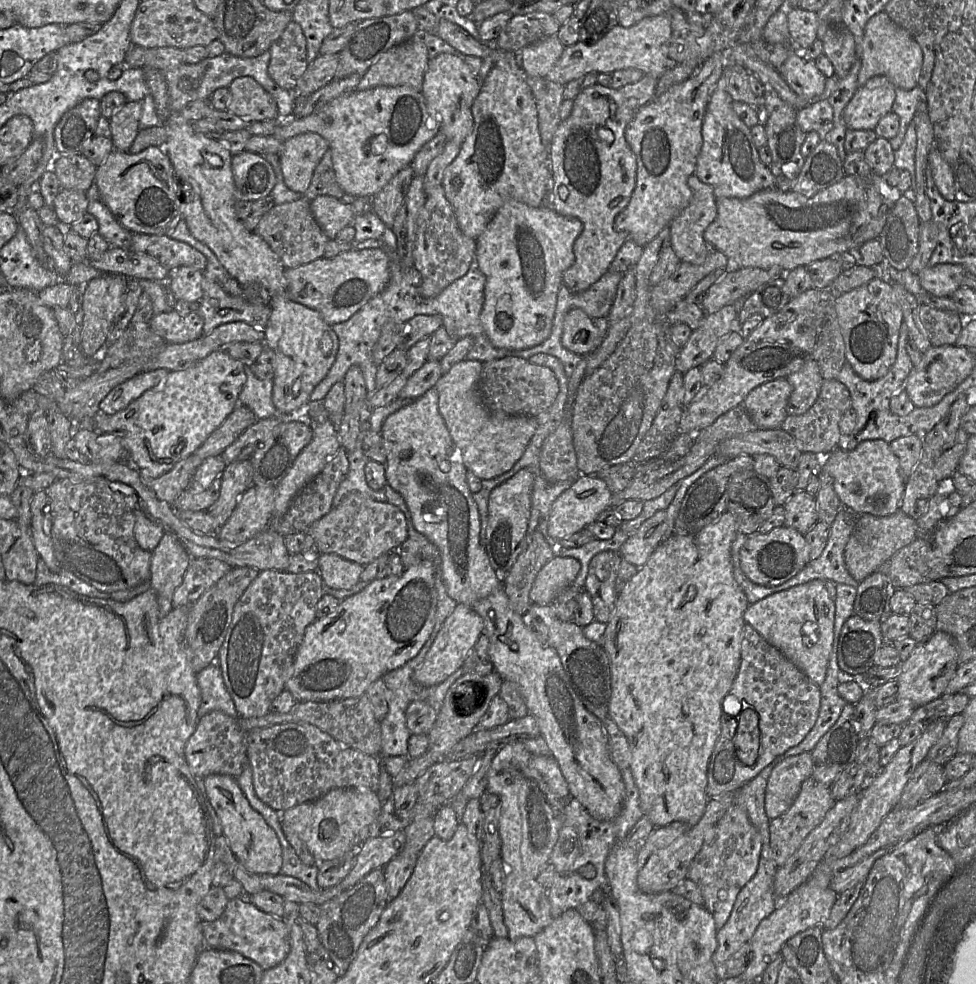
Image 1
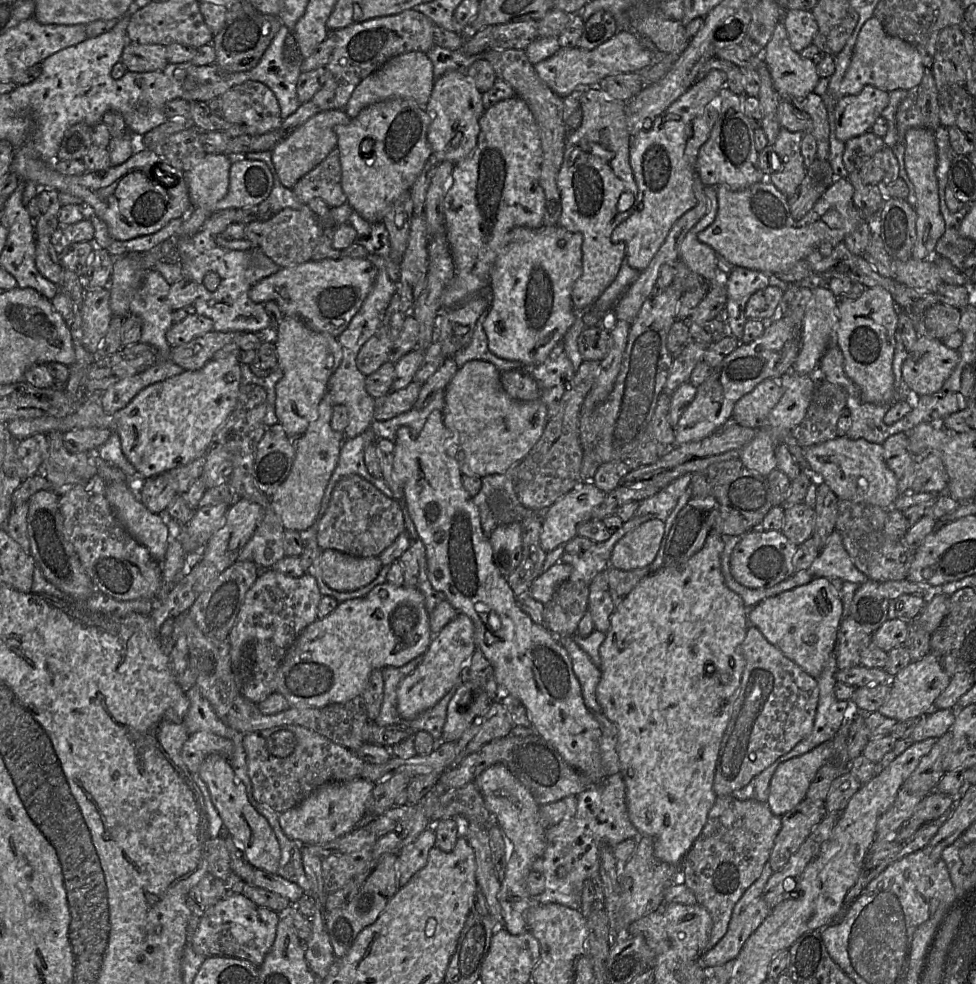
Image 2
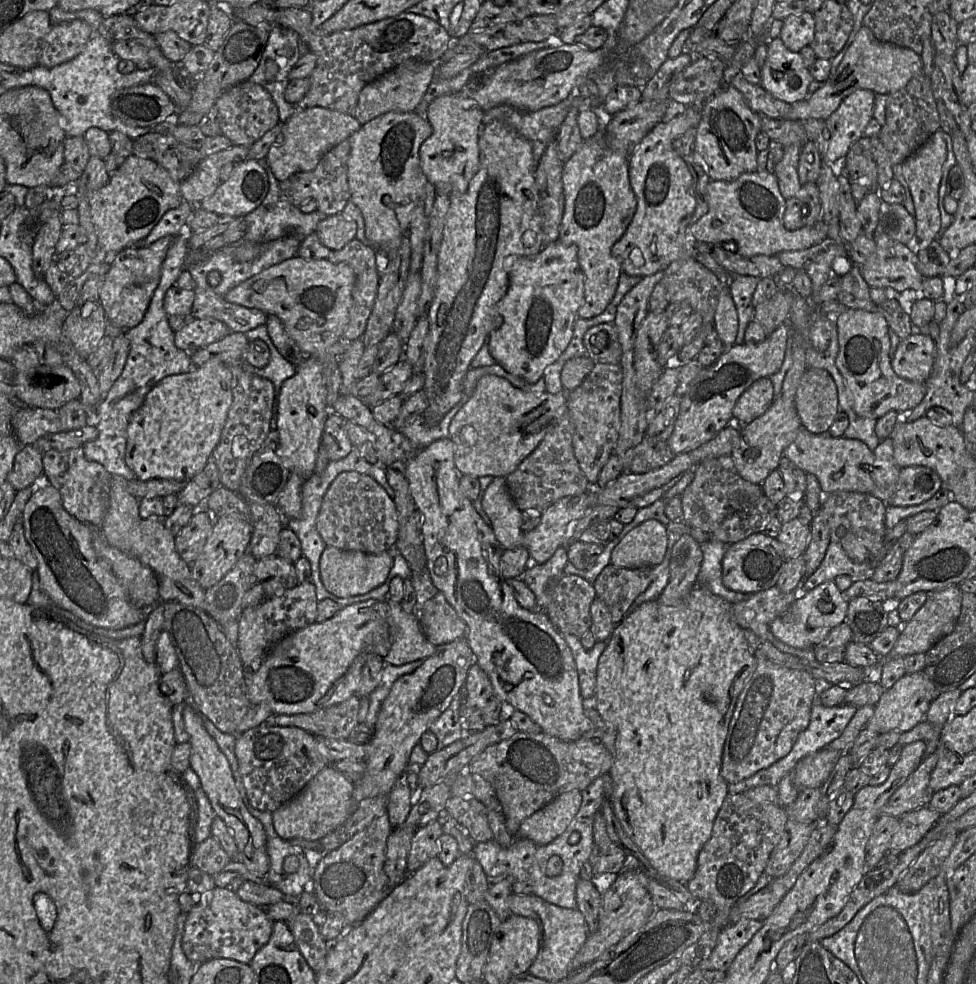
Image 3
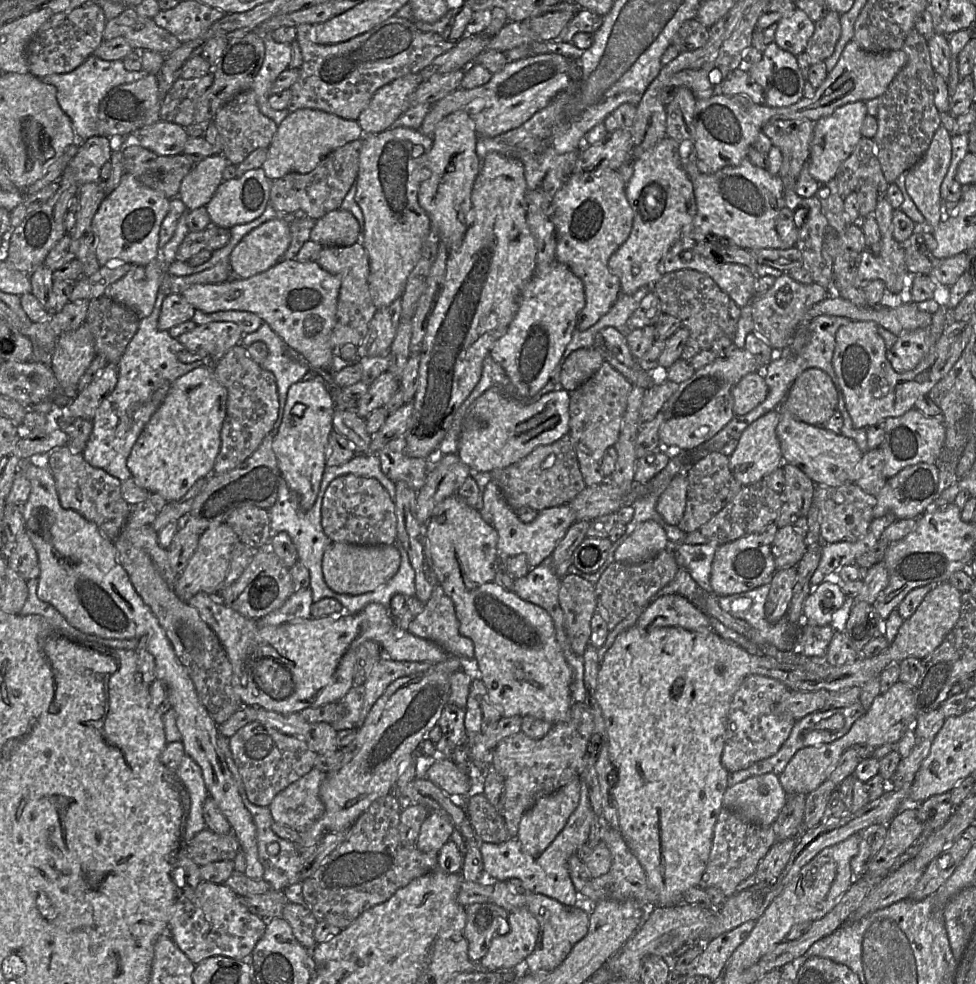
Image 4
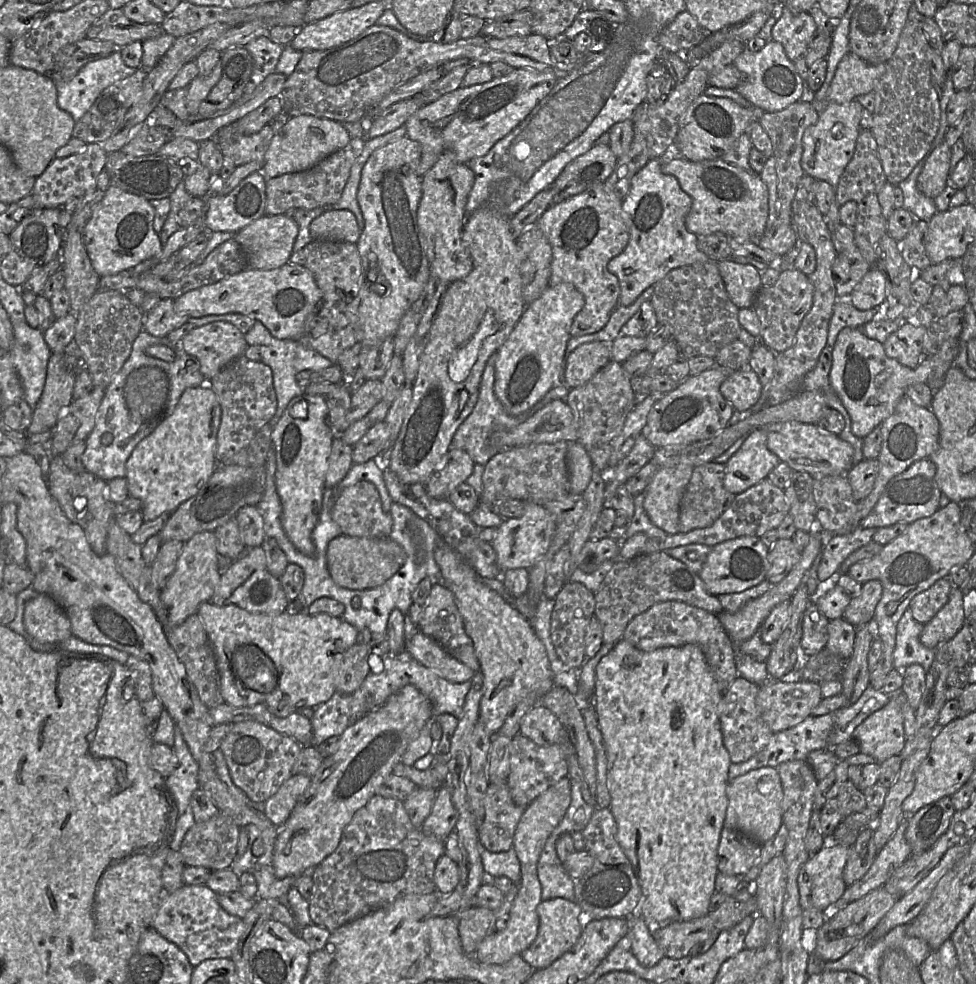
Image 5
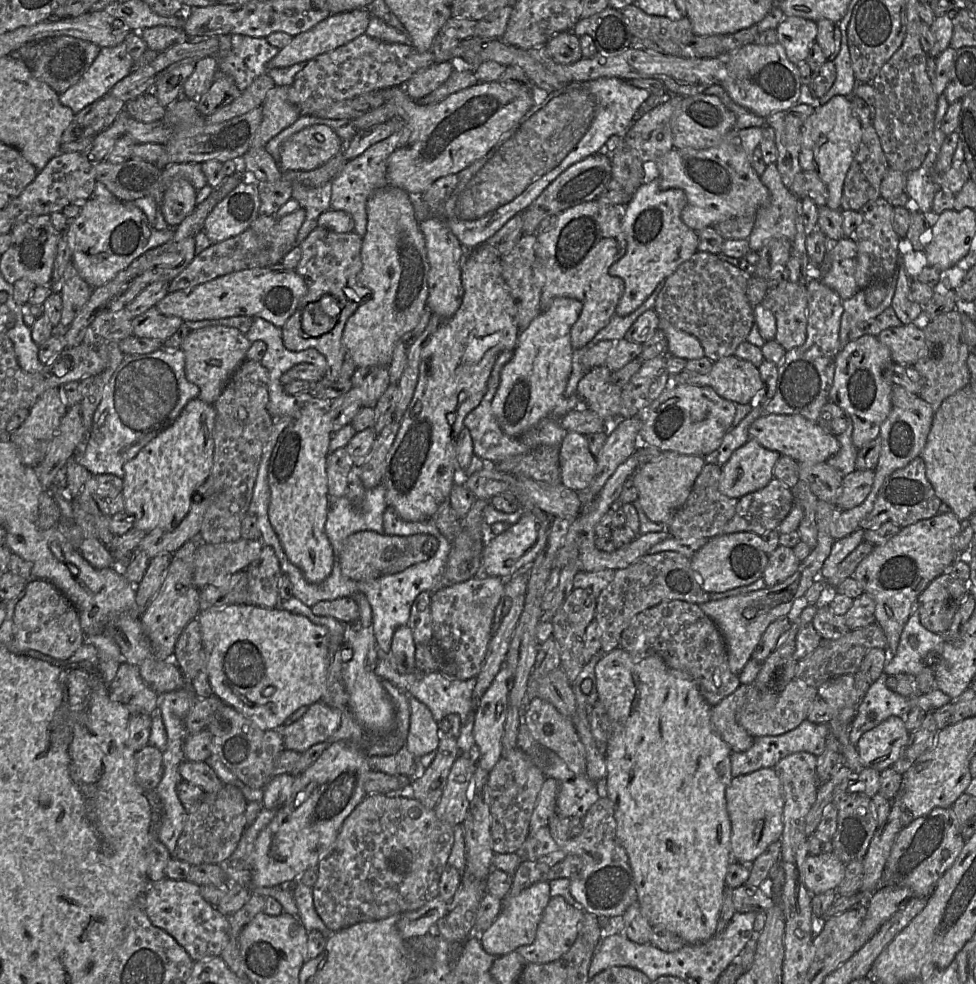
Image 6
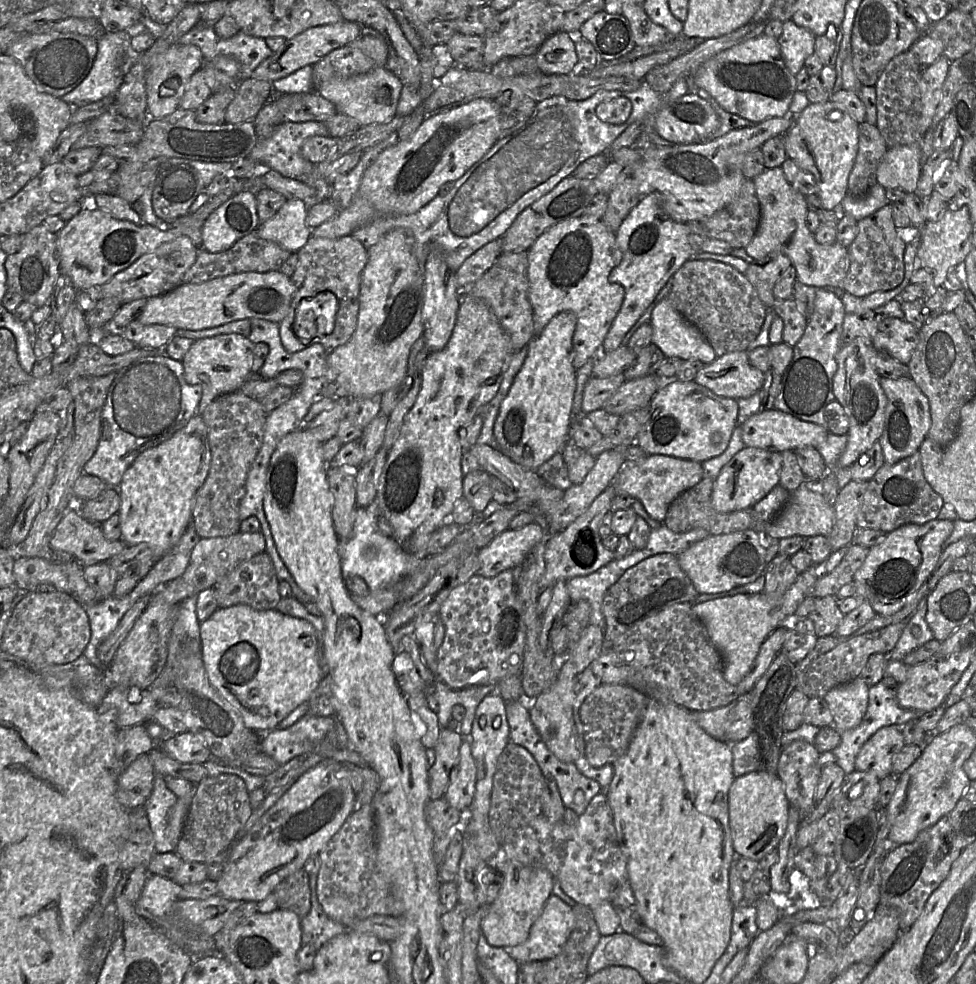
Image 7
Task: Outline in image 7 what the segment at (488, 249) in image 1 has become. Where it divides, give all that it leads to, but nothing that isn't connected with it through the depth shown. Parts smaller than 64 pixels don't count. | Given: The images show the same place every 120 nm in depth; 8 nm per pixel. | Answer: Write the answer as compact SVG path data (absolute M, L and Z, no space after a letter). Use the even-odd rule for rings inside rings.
M564 311L553 317L543 331L527 345L527 356L514 378L507 396L500 404L494 422L494 436L500 450L524 468L536 471L539 466L561 451L570 439L571 409L576 390L576 369L573 366L573 334L577 318Z

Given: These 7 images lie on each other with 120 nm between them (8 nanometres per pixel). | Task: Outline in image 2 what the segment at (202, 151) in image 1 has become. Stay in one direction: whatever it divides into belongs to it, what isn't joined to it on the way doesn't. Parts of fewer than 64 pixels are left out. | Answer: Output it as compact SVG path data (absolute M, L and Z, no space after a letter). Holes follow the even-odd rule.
M226 153L206 154L184 172L192 208L212 208L225 197L233 158ZM284 316L274 339L277 363L283 376L275 386L275 413L291 438L302 436L315 418L317 407L325 396L327 382L342 360L342 348L338 338L317 332L300 319Z

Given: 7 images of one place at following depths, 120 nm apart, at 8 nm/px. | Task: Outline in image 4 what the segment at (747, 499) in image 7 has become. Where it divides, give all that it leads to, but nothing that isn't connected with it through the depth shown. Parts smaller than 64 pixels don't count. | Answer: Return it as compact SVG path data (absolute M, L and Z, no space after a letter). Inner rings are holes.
M779 409L768 412L748 426L739 437L738 445L730 456L729 466L732 475L741 485L755 484L782 467L784 460L776 432L780 416Z

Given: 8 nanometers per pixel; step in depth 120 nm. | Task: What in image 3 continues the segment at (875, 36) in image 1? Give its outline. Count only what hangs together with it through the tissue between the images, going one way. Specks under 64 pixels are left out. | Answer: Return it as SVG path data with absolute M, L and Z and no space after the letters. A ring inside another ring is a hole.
M862 26L858 31L854 41L846 51L842 61L833 75L823 83L823 86L809 95L806 99L791 104L790 110L783 119L804 121L806 119L828 119L831 114L839 107L840 103L847 96L858 90L871 90L875 94L890 95L906 86L906 84L918 73L922 72L921 57L913 50L895 45L889 42L878 40L873 32L866 26Z

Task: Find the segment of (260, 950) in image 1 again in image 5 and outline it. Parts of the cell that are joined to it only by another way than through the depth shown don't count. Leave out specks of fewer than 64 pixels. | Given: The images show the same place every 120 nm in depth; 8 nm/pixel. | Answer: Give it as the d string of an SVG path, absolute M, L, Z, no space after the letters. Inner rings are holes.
M206 884L184 885L173 893L164 893L153 928L178 946L193 967L208 959L231 959L245 932L243 919L227 913L218 903L217 894Z

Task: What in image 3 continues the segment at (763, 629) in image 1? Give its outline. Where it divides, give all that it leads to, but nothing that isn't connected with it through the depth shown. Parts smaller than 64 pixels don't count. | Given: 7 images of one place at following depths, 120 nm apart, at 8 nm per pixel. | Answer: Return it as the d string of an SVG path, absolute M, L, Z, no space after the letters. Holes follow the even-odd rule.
M834 580L826 581L809 591L800 592L790 608L770 624L772 634L784 644L798 648L814 648L830 631L846 621L849 601Z

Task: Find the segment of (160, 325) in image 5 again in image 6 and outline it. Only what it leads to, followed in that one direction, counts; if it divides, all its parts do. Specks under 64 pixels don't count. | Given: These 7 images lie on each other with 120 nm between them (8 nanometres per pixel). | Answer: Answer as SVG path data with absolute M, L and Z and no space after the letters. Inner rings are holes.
M153 306L142 315L133 318L133 336L164 342L183 323L183 319L176 316L164 316L158 311L156 306Z

